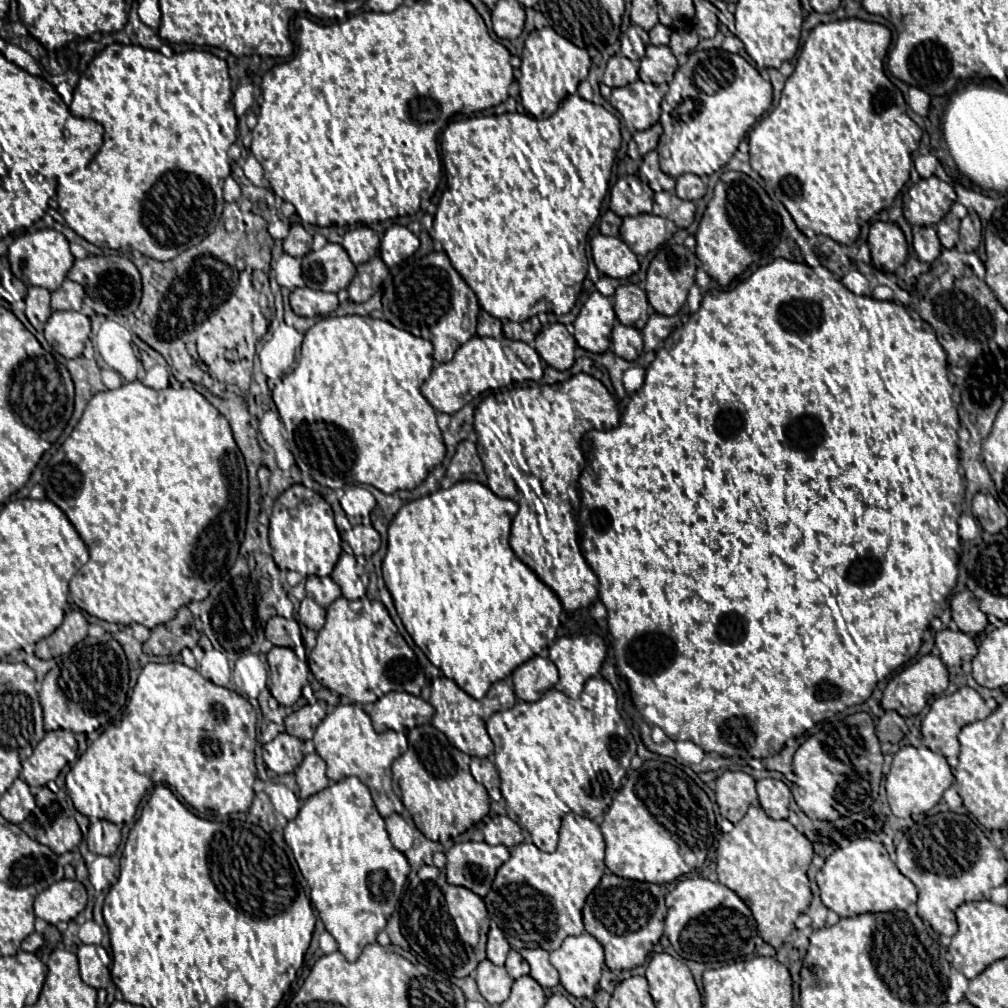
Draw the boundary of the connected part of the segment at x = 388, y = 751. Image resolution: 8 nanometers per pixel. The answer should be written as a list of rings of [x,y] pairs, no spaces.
[[[338,704],[332,714],[328,714],[314,732],[314,746],[320,758],[328,764],[326,776],[334,782],[356,776],[372,792],[378,812],[386,818],[392,812],[402,812],[404,806],[400,798],[392,792],[392,762],[408,749],[408,739],[404,732],[388,730],[378,734],[372,728],[370,716],[362,710],[362,704]]]

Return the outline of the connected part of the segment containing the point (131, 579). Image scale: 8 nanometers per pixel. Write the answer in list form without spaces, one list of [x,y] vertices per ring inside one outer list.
[[[140,380],[126,382],[116,390],[98,392],[88,402],[74,432],[62,444],[62,452],[64,452],[64,460],[56,464],[50,470],[50,474],[46,474],[42,486],[46,490],[46,498],[64,510],[64,514],[74,524],[74,528],[78,530],[78,534],[82,536],[82,540],[90,550],[90,560],[70,580],[70,598],[90,616],[96,616],[106,622],[116,622],[122,626],[128,626],[132,622],[144,624],[146,628],[166,624],[176,616],[180,606],[186,606],[192,600],[204,600],[208,592],[214,588],[214,584],[232,568],[240,546],[240,540],[236,538],[238,536],[236,516],[240,514],[238,518],[246,518],[248,512],[248,476],[246,476],[246,466],[238,466],[240,452],[232,438],[230,424],[200,392],[196,392],[194,388],[172,388],[172,386],[166,390],[154,390],[144,386]]]

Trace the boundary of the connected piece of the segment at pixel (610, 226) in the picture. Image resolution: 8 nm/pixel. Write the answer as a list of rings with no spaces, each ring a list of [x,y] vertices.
[[[608,210],[608,212],[604,212],[604,216],[600,218],[600,232],[606,234],[606,236],[618,236],[620,224],[622,224],[622,218],[616,216],[612,210]]]

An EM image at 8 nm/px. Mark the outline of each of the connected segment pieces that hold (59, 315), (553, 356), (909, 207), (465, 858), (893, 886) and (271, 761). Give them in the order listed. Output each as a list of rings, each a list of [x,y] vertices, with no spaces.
[[[52,310],[42,333],[52,350],[60,352],[64,358],[76,358],[82,356],[90,336],[90,320],[82,312]]]
[[[548,324],[536,336],[536,352],[556,370],[568,370],[574,364],[576,340],[564,324]]]
[[[936,176],[916,182],[904,194],[904,218],[908,224],[936,226],[956,202],[956,192],[950,184]]]
[[[486,842],[454,844],[448,852],[446,876],[454,886],[464,886],[478,896],[486,896],[496,870],[510,856],[506,846],[490,846]]]
[[[868,838],[854,840],[846,848],[838,848],[834,854],[830,854],[822,870],[816,874],[816,882],[820,886],[824,906],[842,918],[864,912],[906,910],[916,902],[916,886],[904,874],[900,874],[896,864],[888,858],[886,848]]]
[[[282,732],[272,742],[264,744],[264,762],[266,766],[280,774],[290,774],[304,758],[302,754],[302,740]]]

